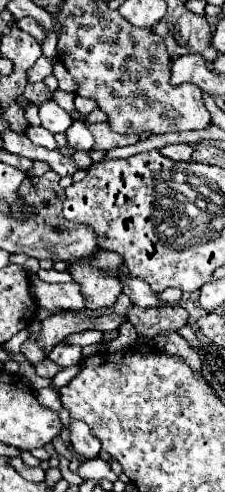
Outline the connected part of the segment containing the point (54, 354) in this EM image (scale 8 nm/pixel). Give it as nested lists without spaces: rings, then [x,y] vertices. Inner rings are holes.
[[[59,343],[59,345],[51,351],[49,359],[51,359],[53,363],[61,365],[61,367],[77,365],[79,359],[81,359],[81,347],[77,347],[77,345],[67,345],[67,343]]]

